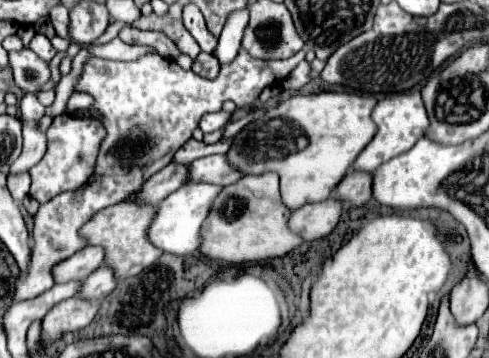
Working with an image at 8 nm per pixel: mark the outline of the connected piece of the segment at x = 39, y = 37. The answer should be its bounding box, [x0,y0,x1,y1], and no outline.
[28,34,56,62]

